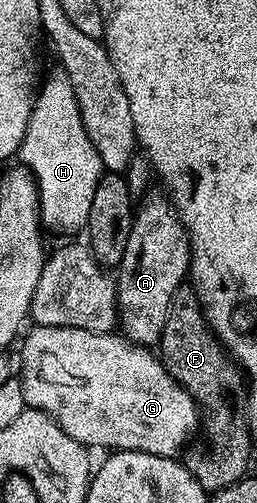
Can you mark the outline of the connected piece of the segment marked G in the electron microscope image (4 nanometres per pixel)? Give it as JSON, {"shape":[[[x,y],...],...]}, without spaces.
{"shape":[[[36,325],[28,334],[23,334],[20,345],[20,361],[18,357],[18,380],[22,391],[24,392],[24,404],[29,409],[41,409],[44,413],[49,413],[58,423],[58,427],[62,427],[62,431],[66,431],[66,435],[70,435],[70,439],[74,439],[79,445],[85,447],[93,447],[97,445],[103,451],[119,451],[121,449],[129,449],[130,451],[142,451],[150,455],[158,455],[159,457],[176,457],[179,449],[188,441],[188,436],[192,432],[197,432],[198,426],[201,424],[202,417],[198,412],[198,402],[195,401],[187,393],[183,387],[172,378],[166,371],[166,367],[160,362],[159,356],[151,348],[142,345],[133,345],[126,337],[117,335],[115,332],[95,333],[94,331],[82,331],[74,327],[42,327]]]}

